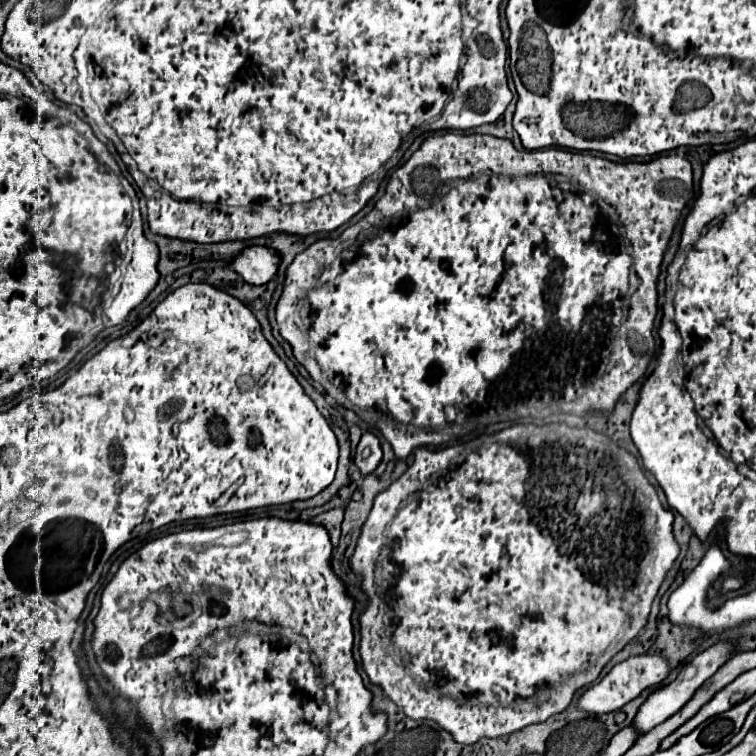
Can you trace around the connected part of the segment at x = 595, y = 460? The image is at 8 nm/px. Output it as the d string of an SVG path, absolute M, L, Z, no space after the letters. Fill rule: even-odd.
M554 422L546 426L520 424L508 430L500 430L496 434L486 434L480 440L482 442L474 442L474 444L472 442L456 444L440 452L416 448L414 464L396 482L392 482L386 490L382 490L374 498L374 506L366 522L362 524L354 554L350 556L350 568L356 576L368 576L368 572L374 572L376 558L382 558L380 560L382 584L384 584L382 588L384 588L384 594L388 596L386 606L390 610L392 622L396 624L394 634L392 634L392 644L398 652L404 654L404 664L406 664L404 668L400 668L392 660L392 656L388 656L388 652L384 652L382 648L380 630L384 630L384 600L380 600L380 594L376 592L376 588L372 588L372 596L368 596L368 608L358 618L360 620L362 668L368 674L370 682L378 684L384 690L384 696L390 698L398 708L402 708L408 718L432 720L442 730L450 732L454 742L468 744L468 746L476 744L480 738L504 738L534 722L544 722L550 716L564 712L568 704L572 702L574 694L586 684L594 682L600 676L602 666L612 658L612 656L600 656L600 654L604 654L610 646L612 646L612 654L622 650L646 626L652 600L658 594L658 588L664 582L666 574L674 568L674 562L680 554L680 546L676 544L674 534L672 534L672 522L674 522L672 512L662 508L656 488L644 476L638 460L630 452L614 444L608 436L598 434L592 428L572 430L564 422ZM446 590L458 590L458 602L464 602L464 608L446 606Z

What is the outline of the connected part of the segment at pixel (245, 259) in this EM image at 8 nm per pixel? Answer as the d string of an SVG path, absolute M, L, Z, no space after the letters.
M250 246L244 252L240 252L240 256L236 256L236 264L232 266L248 284L262 286L276 278L280 256L272 248Z

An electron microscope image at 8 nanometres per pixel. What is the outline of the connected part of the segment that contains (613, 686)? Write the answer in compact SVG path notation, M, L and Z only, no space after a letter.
M642 654L642 656L632 656L620 664L616 664L598 684L594 684L592 688L588 688L580 700L578 706L590 714L608 714L608 712L616 712L620 710L624 704L628 704L630 700L638 698L642 694L642 690L652 688L660 682L664 682L670 674L670 666L668 660L664 656L650 656L650 654Z

